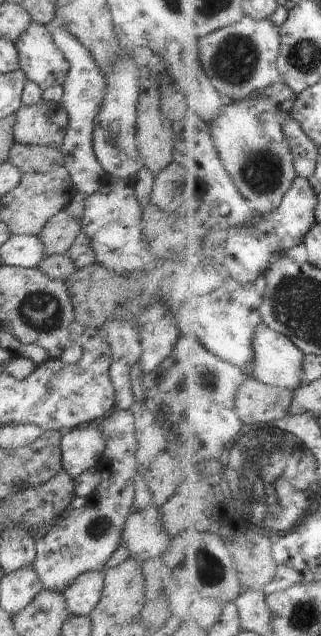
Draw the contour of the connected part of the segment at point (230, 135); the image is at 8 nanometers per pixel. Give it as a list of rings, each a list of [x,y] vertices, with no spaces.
[[[282,81],[247,99],[229,101],[225,113],[219,119],[208,122],[227,171],[261,215],[275,212],[281,207],[299,176],[295,153],[286,133],[286,123],[292,118],[297,97],[298,93]]]

